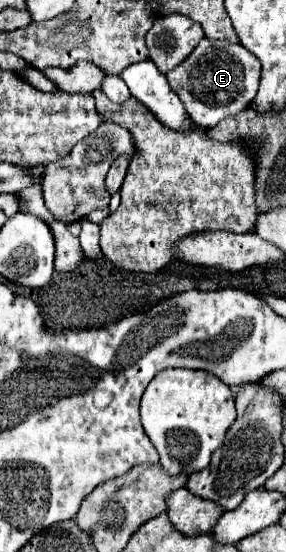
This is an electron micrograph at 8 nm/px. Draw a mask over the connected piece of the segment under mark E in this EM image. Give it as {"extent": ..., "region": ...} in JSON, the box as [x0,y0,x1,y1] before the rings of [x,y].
{"extent":[166,38,260,128],"region":[[[204,38],[182,64],[166,74],[166,78],[184,102],[190,118],[202,128],[214,128],[220,120],[234,116],[252,104],[252,98],[258,92],[260,70],[260,60],[256,60],[242,44]]]}

